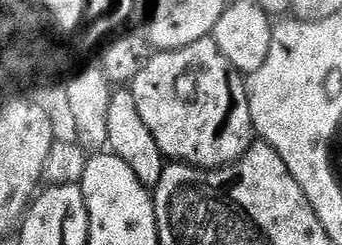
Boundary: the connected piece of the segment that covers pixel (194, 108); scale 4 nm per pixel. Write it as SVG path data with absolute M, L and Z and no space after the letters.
M212 36L182 49L154 52L131 88L139 116L170 162L222 169L238 161L254 143L246 78L224 57Z

